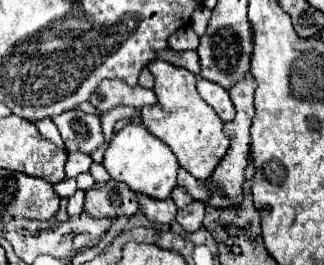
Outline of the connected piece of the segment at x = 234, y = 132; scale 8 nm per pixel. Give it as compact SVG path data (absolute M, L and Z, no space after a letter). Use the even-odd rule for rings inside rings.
M246 75L246 79L242 83L236 83L232 89L230 89L230 99L236 107L236 117L234 121L230 123L224 123L224 133L230 137L230 147L226 151L226 155L222 157L222 161L216 165L214 173L200 181L196 177L192 177L186 169L178 169L178 185L184 187L188 191L188 195L196 201L210 201L212 193L218 191L222 197L226 197L230 201L230 207L236 207L240 205L242 201L242 185L244 185L244 171L248 167L248 161L250 161L250 123L254 119L254 105L252 105L252 99L254 99L254 77L252 75Z

